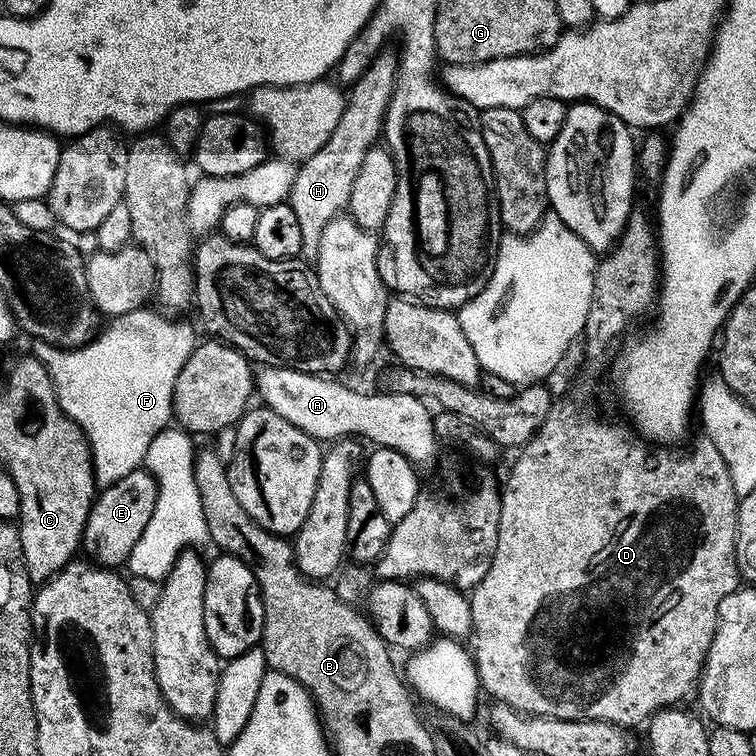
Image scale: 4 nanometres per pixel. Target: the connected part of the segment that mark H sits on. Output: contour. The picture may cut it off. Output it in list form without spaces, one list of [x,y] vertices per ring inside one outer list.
[[[381,50],[365,68],[365,72],[351,85],[352,93],[346,96],[346,103],[337,115],[334,130],[324,137],[322,150],[318,150],[299,165],[292,192],[287,203],[292,205],[298,226],[302,226],[303,255],[315,257],[316,247],[322,238],[322,230],[328,220],[341,215],[348,207],[350,186],[362,166],[366,150],[372,148],[381,139],[384,130],[384,115],[392,101],[392,92],[396,89],[396,72],[400,61],[395,51]]]

